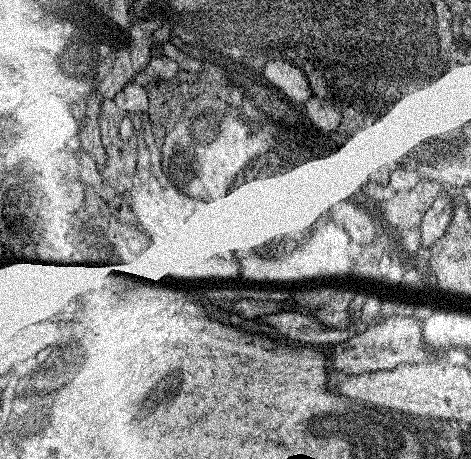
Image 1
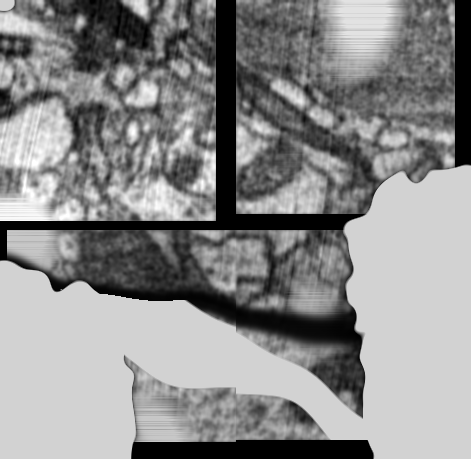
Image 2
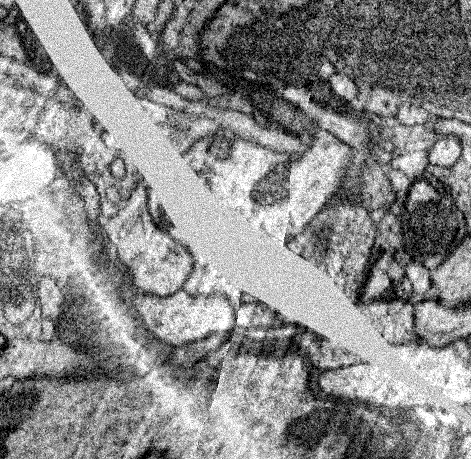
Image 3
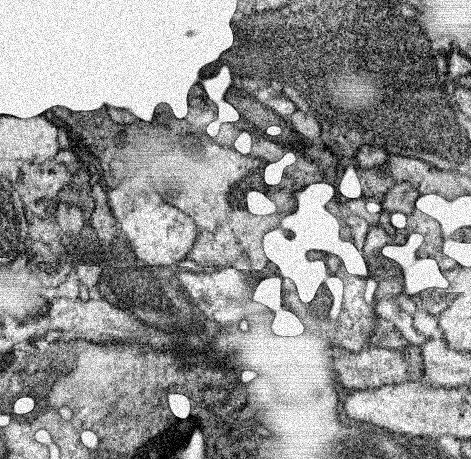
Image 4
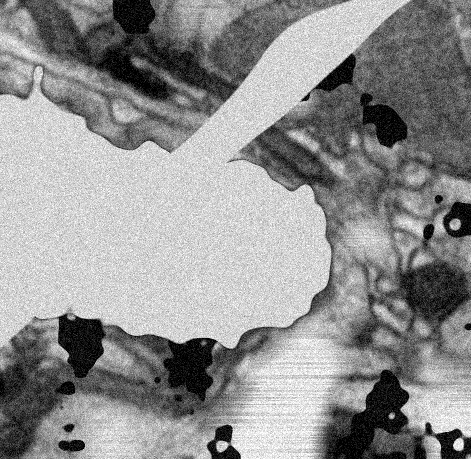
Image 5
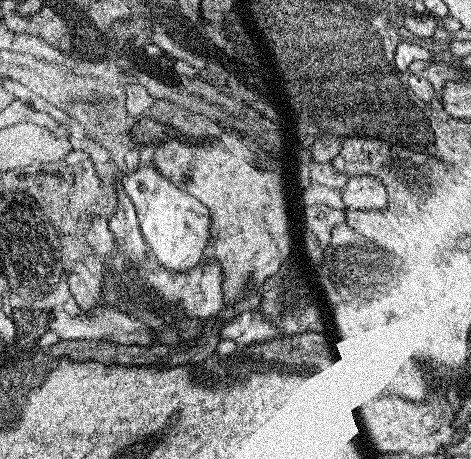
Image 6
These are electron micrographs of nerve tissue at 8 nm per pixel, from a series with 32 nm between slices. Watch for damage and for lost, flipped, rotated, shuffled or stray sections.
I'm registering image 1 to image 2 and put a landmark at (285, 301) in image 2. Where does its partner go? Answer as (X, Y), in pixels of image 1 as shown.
(300, 316)

